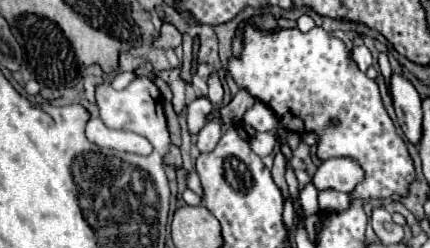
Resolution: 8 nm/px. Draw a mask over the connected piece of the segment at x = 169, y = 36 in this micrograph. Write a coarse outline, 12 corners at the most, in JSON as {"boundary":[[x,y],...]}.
{"boundary":[[172,23],[162,29],[152,43],[162,49],[182,45],[182,33]]}

